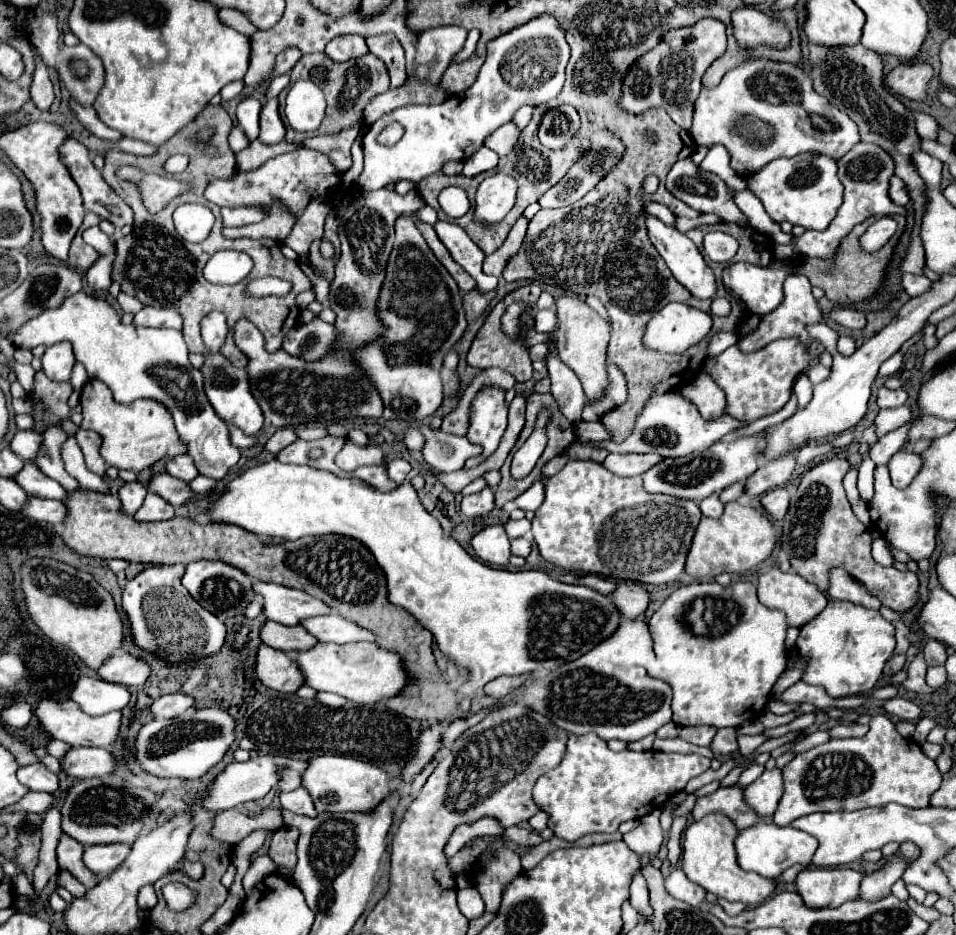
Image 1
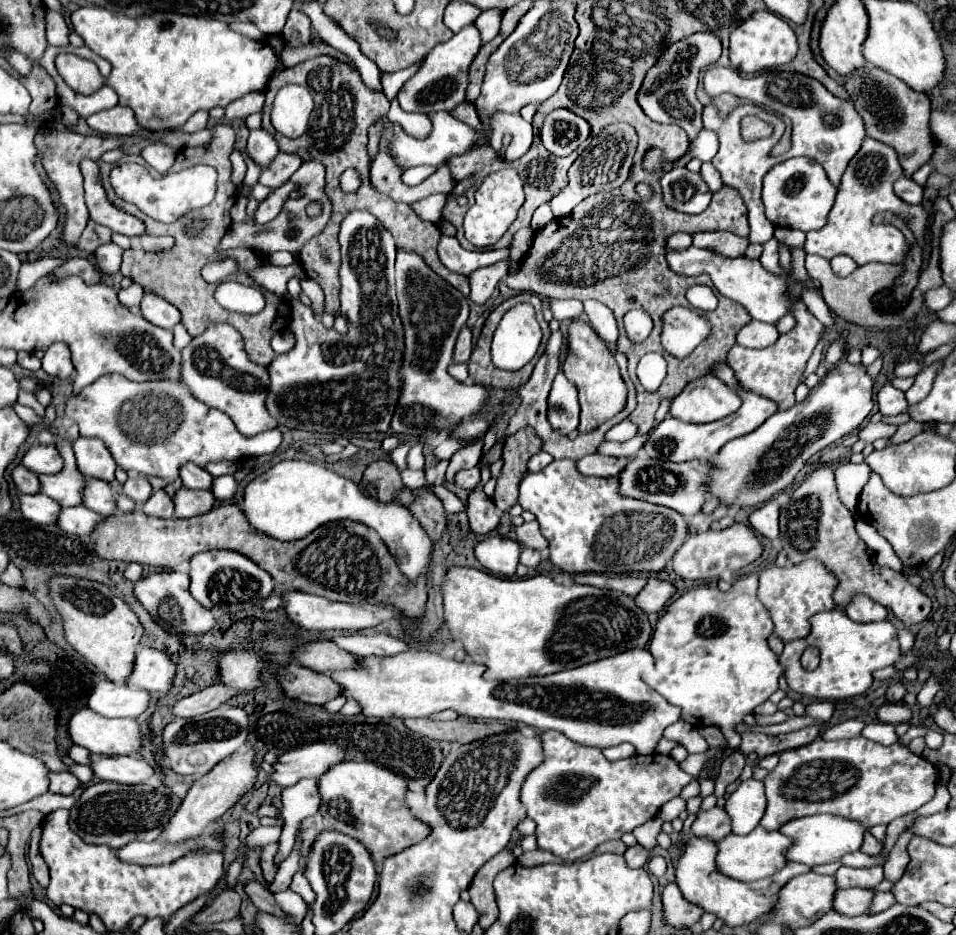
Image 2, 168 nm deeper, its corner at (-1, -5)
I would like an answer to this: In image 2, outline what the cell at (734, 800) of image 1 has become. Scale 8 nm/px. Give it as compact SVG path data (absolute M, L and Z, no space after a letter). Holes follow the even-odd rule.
M714 807L698 815L692 825L692 833L696 837L708 837L710 841L718 841L730 833L730 817L724 813L722 807Z

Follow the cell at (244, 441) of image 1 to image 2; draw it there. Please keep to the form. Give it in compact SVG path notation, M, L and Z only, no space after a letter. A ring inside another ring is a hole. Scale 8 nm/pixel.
M110 373L110 375L98 377L94 383L86 385L78 395L72 395L72 397L68 399L68 403L66 403L66 415L80 427L80 435L82 435L82 437L98 437L98 439L102 439L104 445L108 447L108 451L112 453L112 457L116 459L116 463L118 463L124 471L134 471L134 473L140 473L140 475L154 475L154 477L162 477L162 479L166 479L166 481L176 481L178 475L180 475L180 467L186 465L188 461L190 461L190 463L196 463L196 465L200 465L200 467L206 467L206 465L212 463L212 461L244 461L244 459L248 459L248 457L260 457L260 455L274 453L274 451L280 447L280 443L282 443L282 433L280 433L278 429L258 433L258 435L254 435L254 437L250 437L250 439L244 437L244 435L234 427L232 419L226 417L226 413L222 413L222 411L218 411L218 409L212 409L212 407L208 407L206 403L198 401L196 397L192 397L190 389L188 389L182 381L172 381L172 379L140 381L140 383L138 383L138 381L126 379L126 377L118 375L118 373Z

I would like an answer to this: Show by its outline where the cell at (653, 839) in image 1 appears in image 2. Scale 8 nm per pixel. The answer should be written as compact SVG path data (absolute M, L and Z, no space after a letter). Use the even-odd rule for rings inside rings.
M640 845L628 847L628 851L624 853L626 865L628 865L630 869L640 869L640 867L644 867L646 861L648 861L648 857L650 857L650 851L646 851L646 849L640 847Z

